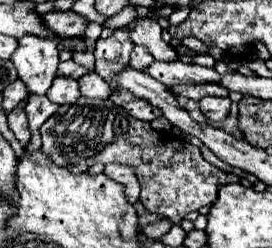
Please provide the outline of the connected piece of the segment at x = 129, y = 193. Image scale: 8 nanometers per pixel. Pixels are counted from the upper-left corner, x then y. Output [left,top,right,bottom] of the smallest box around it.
[104,163,140,205]

